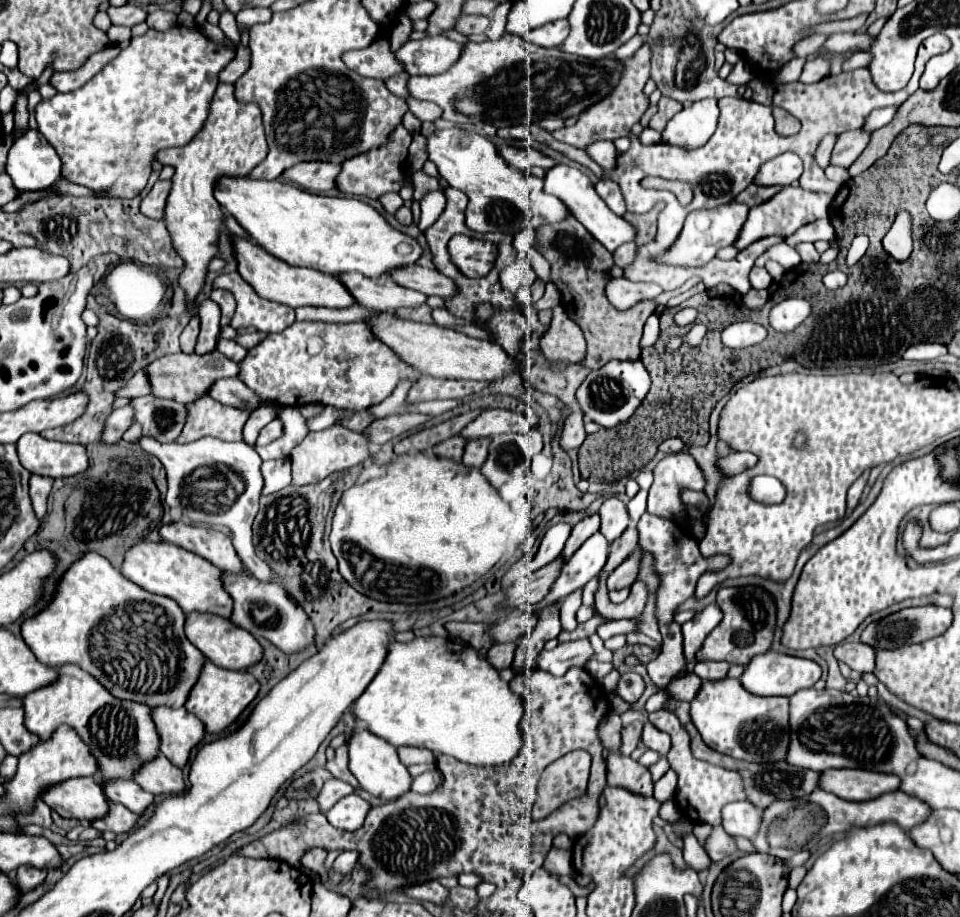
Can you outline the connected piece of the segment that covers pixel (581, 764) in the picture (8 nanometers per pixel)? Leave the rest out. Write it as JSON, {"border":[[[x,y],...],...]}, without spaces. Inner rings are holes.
{"border":[[[571,751],[553,761],[537,783],[537,801],[533,805],[533,819],[543,819],[561,807],[565,801],[585,795],[591,767],[587,751]]]}

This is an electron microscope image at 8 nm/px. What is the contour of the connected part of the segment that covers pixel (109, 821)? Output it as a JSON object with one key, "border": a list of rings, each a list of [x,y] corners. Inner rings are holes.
{"border":[[[109,801],[109,811],[103,817],[103,823],[105,823],[105,829],[109,829],[109,831],[113,831],[117,835],[117,833],[129,831],[137,823],[137,819],[139,817],[135,813],[127,811],[127,807],[123,807],[121,803]]]}

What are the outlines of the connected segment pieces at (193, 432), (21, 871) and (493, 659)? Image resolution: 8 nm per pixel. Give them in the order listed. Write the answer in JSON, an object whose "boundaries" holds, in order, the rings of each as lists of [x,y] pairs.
{"boundaries":[[[[209,395],[199,399],[199,403],[187,405],[189,417],[187,427],[179,435],[177,443],[191,443],[201,437],[217,437],[223,441],[241,441],[243,425],[249,417],[247,411],[235,411],[235,407],[227,407]]],[[[21,865],[17,869],[17,887],[21,889],[21,893],[27,893],[31,889],[35,889],[37,885],[41,885],[47,877],[45,869],[37,869],[31,865]]],[[[501,643],[487,651],[487,659],[495,669],[507,669],[513,663],[513,651],[515,651],[513,643]]]]}

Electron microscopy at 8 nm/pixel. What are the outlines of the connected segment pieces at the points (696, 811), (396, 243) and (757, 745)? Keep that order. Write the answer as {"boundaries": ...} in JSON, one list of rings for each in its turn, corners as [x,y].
{"boundaries":[[[[660,709],[650,713],[648,718],[657,729],[667,731],[671,735],[671,751],[669,751],[667,759],[679,775],[679,785],[677,785],[677,791],[675,791],[675,801],[679,805],[679,811],[685,817],[689,817],[693,823],[719,825],[719,815],[721,815],[723,805],[731,803],[731,801],[745,799],[743,783],[741,783],[739,775],[735,771],[727,771],[723,767],[717,767],[717,765],[695,759],[691,755],[691,749],[689,749],[689,735],[685,733],[679,719],[675,719],[675,715],[667,713],[665,709]]],[[[245,175],[245,177],[221,177],[215,183],[215,199],[239,221],[239,225],[249,233],[249,237],[257,245],[261,245],[271,255],[295,267],[309,267],[329,275],[357,271],[367,277],[385,277],[391,269],[411,265],[421,257],[421,247],[413,237],[393,229],[385,221],[385,217],[379,215],[369,203],[353,197],[315,195],[279,179],[267,181],[251,179],[249,175]]],[[[739,679],[703,681],[699,693],[691,701],[691,721],[703,741],[725,755],[753,763],[775,763],[787,755],[789,711],[787,697],[759,697],[749,693]]]]}

